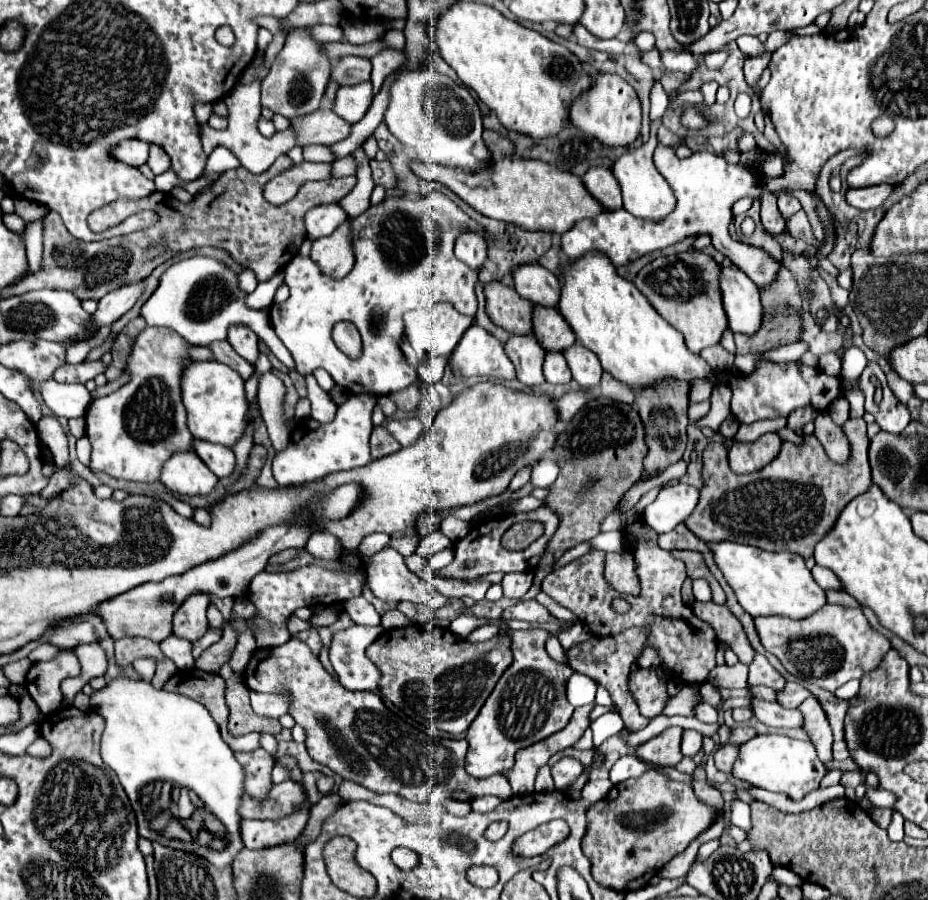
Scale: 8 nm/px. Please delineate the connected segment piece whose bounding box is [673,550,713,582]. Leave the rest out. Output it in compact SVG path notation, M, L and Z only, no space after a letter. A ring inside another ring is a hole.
M677 550L677 552L673 552L673 554L675 554L675 558L679 558L679 560L685 562L687 572L689 572L689 578L693 578L693 580L697 580L697 578L705 578L707 582L713 580L713 576L711 576L711 572L707 570L707 566L705 566L701 554L685 552L685 550Z

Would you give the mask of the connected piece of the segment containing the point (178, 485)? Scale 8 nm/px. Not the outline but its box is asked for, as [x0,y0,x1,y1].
[159,452,217,494]

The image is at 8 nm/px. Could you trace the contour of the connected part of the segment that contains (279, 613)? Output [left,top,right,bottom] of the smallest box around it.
[247,566,365,649]

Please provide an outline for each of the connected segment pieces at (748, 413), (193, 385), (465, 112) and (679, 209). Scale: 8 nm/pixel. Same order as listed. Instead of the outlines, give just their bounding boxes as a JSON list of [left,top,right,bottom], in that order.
[[729,360,843,424],[181,360,247,446],[385,64,491,170],[561,144,779,286]]

